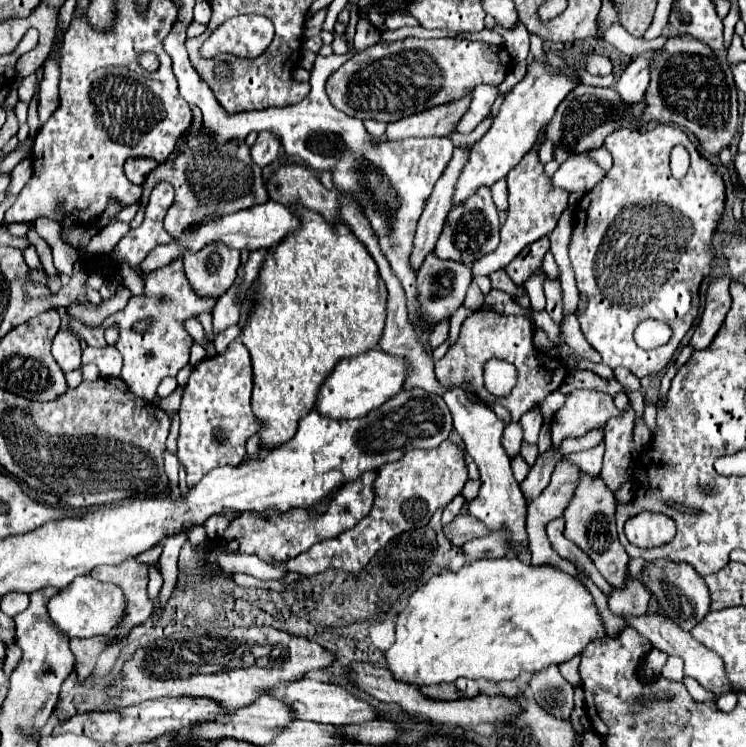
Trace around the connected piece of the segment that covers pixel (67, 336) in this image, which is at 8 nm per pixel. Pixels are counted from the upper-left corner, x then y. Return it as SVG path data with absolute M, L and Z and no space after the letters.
M58 331L52 343L52 355L64 373L80 367L80 341L72 331Z

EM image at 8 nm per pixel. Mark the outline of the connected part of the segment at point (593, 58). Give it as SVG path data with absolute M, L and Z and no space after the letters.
M590 51L586 55L586 71L592 73L592 75L602 75L604 77L604 75L608 75L612 71L612 63L610 63L608 57Z

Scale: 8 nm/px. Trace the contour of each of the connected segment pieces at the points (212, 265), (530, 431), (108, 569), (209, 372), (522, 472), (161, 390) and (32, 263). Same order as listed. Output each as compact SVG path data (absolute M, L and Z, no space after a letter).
M208 243L200 251L184 253L184 271L196 293L222 295L236 277L240 251L224 243Z
M536 405L532 411L526 411L520 419L522 429L524 429L524 441L528 443L536 443L538 441L538 433L542 427L542 415L540 415L540 407Z
M128 559L128 561L122 561L118 565L96 567L96 569L92 569L90 575L94 579L100 579L100 581L110 581L124 591L126 609L124 609L122 621L116 627L116 637L112 639L112 643L118 645L130 635L130 631L134 627L142 625L152 615L152 601L150 601L148 591L146 591L148 565L140 563L136 559Z
M240 339L232 341L228 351L204 359L194 367L184 389L180 407L180 437L178 459L186 467L186 485L194 487L200 479L216 467L238 467L246 455L246 439L258 431L256 417L250 409L252 397L252 361L248 349Z
M520 453L512 457L512 469L514 469L514 477L516 477L516 481L522 483L522 481L526 479L526 475L528 475L528 463L522 459Z
M175 377L164 378L157 388L157 395L161 398L167 397L174 389L178 387L178 382Z
M29 244L29 246L23 251L23 256L27 266L30 269L37 269L42 267L34 245Z

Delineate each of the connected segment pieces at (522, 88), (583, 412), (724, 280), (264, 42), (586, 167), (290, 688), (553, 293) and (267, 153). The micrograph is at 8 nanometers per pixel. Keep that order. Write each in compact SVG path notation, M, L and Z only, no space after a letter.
M564 59L564 65L570 73L556 71L550 63L544 65L540 61L534 61L528 67L526 77L506 95L506 101L500 107L500 113L494 117L492 127L486 131L486 135L472 147L472 155L456 183L454 203L466 201L480 185L494 185L498 179L506 177L510 169L514 169L520 159L536 145L540 131L552 121L556 107L562 103L562 99L580 85L580 77L574 75L574 71L580 71L582 67L576 61Z
M590 389L572 391L566 395L564 407L550 421L552 437L584 435L590 429L602 427L612 415L620 415L612 403L612 395Z
M728 275L716 277L710 283L710 289L706 295L706 309L704 309L700 323L698 323L692 339L690 339L690 347L694 351L706 349L714 341L714 337L716 337L716 333L718 333L718 329L720 329L720 325L722 325L722 321L730 309L728 285L730 285Z
M240 15L220 25L204 43L204 57L234 53L238 57L258 57L272 41L274 27L268 17Z
M586 153L586 155L574 155L572 159L568 159L552 175L550 181L552 181L552 187L564 189L564 191L586 193L602 177L604 177L604 169L600 169L594 161L588 161L588 153Z
M300 679L298 683L290 683L282 689L272 689L268 693L274 695L276 699L282 699L286 705L290 705L294 709L296 719L306 719L316 723L334 723L334 725L368 723L376 719L376 709L372 705L368 705L364 699L346 691L342 685L334 685L334 683L324 683L316 679Z
M546 279L544 283L544 293L546 293L546 313L552 317L554 323L562 321L562 289L560 283L552 283Z
M260 133L258 139L256 139L256 143L254 143L254 147L250 147L252 161L258 167L268 167L278 157L278 151L280 151L280 145L268 133Z

